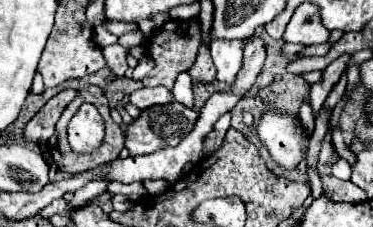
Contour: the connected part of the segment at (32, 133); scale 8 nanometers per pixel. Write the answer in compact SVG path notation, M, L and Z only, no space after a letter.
M62 90L60 94L50 98L38 110L38 114L24 126L24 140L36 142L36 144L40 144L44 140L50 140L62 110L68 106L68 102L74 98L74 94L76 94L76 90Z

